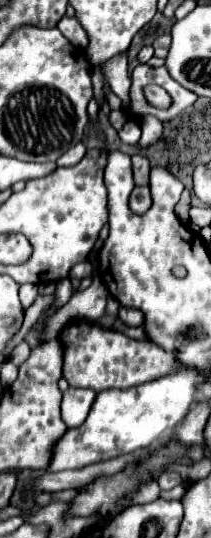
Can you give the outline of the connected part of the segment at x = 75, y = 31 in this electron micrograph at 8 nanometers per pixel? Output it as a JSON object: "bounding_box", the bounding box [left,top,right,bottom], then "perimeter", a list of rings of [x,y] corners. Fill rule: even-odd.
{"bounding_box":[57,16,89,48],"perimeter":[[[63,16],[63,18],[59,20],[57,28],[61,30],[61,34],[63,34],[63,36],[73,44],[73,46],[77,46],[77,48],[85,48],[85,44],[89,44],[87,34],[83,32],[79,20],[69,18],[69,16]]]}

